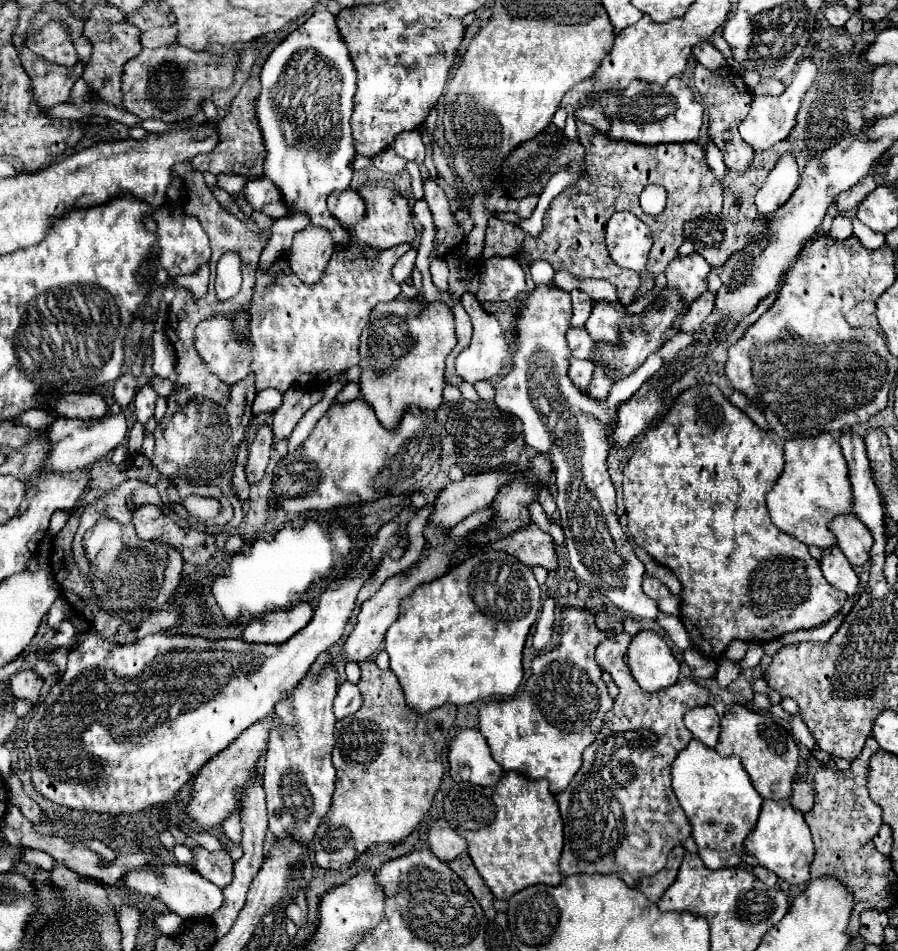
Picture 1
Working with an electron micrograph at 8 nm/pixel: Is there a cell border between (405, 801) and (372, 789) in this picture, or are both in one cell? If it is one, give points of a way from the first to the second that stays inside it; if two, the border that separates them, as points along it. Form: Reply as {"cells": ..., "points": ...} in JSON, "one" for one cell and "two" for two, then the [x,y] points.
{"cells":"one","points":[[388,797]]}

